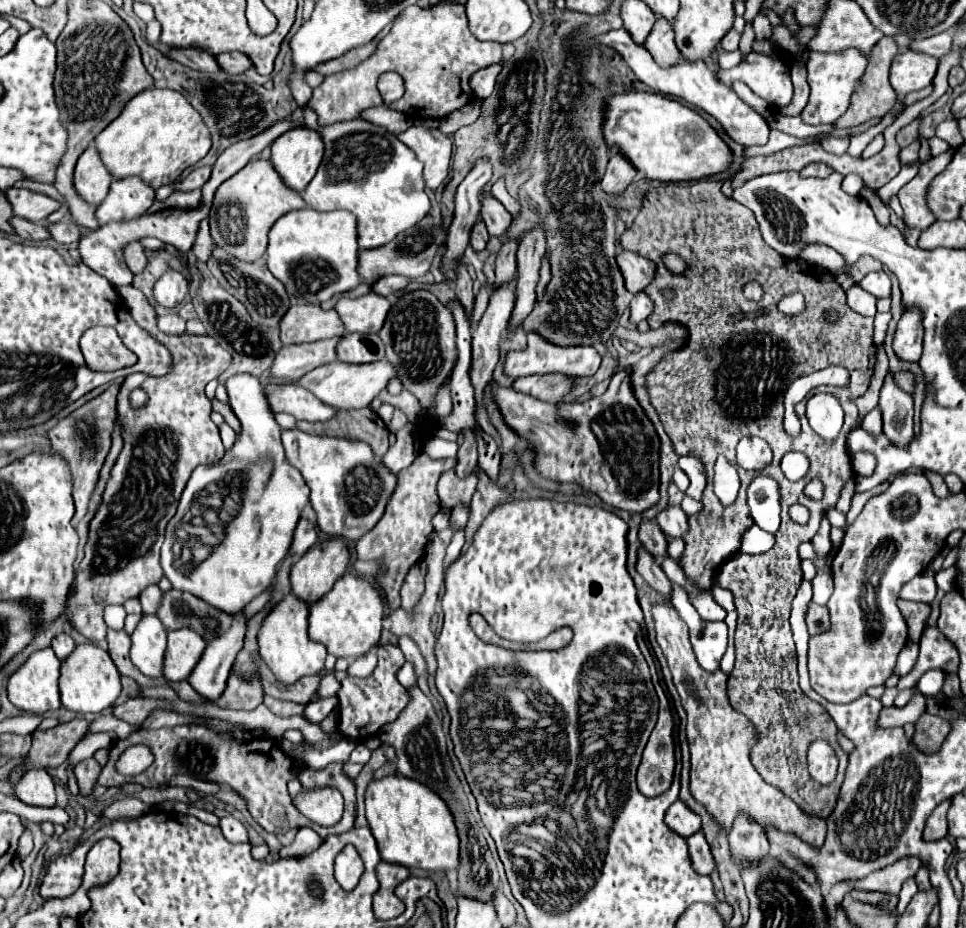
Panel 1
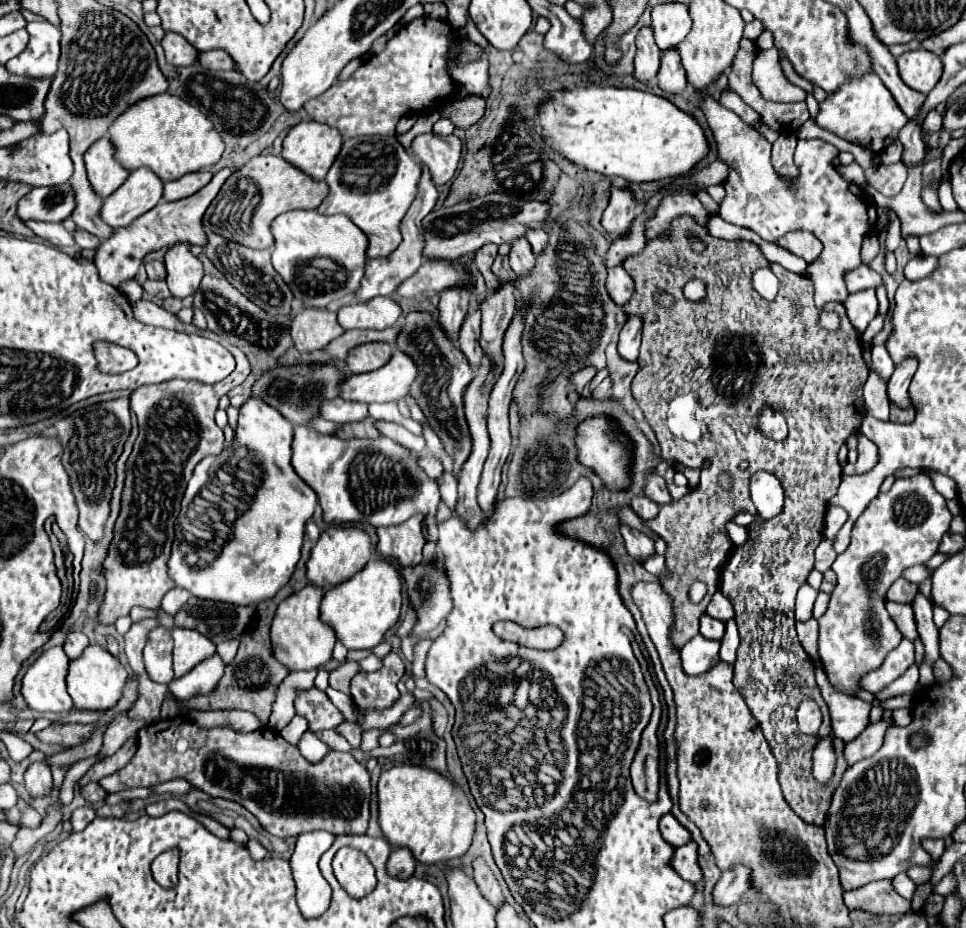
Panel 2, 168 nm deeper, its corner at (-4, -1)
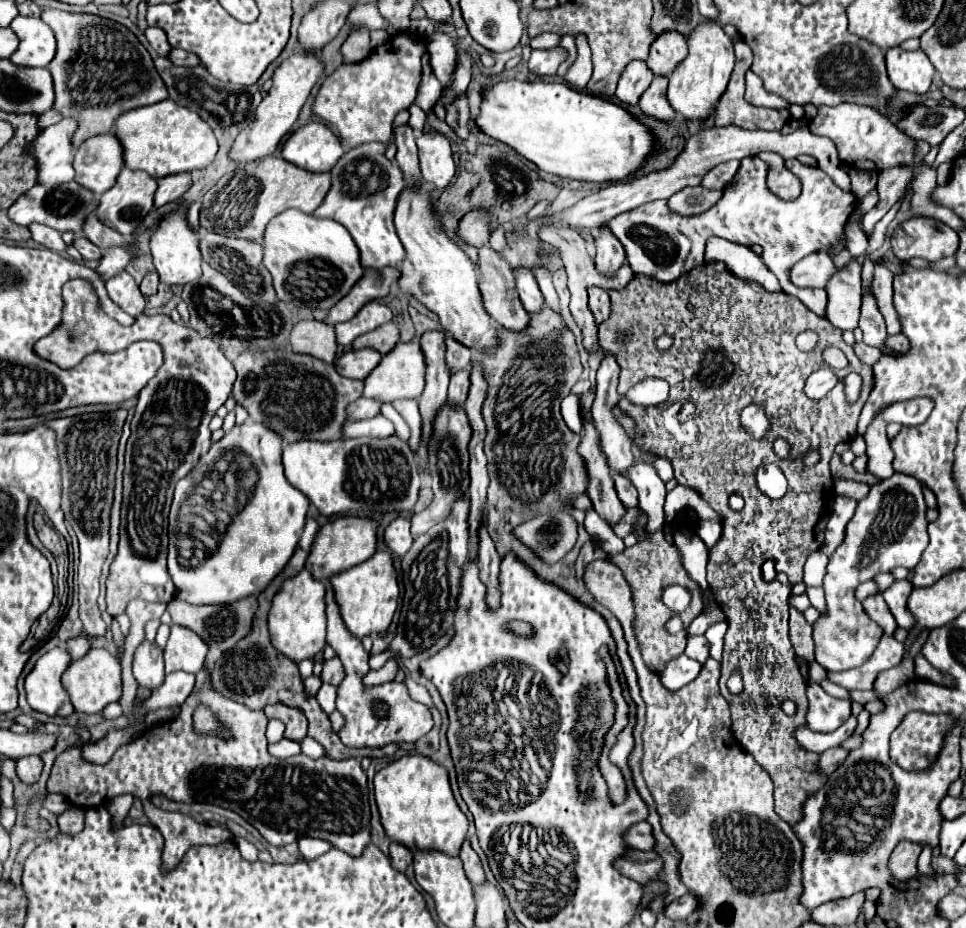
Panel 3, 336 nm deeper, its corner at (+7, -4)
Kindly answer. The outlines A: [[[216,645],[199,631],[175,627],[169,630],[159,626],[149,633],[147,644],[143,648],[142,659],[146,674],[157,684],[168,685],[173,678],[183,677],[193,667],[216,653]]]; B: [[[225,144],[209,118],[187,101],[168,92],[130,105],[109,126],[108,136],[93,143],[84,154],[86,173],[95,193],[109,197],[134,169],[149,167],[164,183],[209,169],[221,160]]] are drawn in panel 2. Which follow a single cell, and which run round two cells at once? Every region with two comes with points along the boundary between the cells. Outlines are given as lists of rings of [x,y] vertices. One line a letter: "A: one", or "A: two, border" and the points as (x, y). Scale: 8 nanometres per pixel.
A: two, border (172, 630), (171, 665), (174, 677)
B: two, border (109, 135), (110, 141), (114, 145), (117, 159), (129, 171)

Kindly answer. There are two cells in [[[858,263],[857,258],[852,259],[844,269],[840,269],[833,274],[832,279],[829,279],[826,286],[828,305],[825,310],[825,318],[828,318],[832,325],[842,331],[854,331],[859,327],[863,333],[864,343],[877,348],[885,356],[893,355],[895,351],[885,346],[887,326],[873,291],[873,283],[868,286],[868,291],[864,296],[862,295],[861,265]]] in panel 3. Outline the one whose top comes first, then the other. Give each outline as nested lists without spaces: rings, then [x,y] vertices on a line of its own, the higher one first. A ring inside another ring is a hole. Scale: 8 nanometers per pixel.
[[[852,259],[844,269],[833,274],[826,286],[828,302],[825,318],[837,329],[854,331],[859,327],[862,299],[861,265]]]
[[[873,283],[868,286],[868,291],[861,299],[859,328],[861,333],[863,333],[863,342],[868,344],[868,346],[877,348],[885,356],[895,353],[894,350],[885,346],[887,326],[873,291]]]

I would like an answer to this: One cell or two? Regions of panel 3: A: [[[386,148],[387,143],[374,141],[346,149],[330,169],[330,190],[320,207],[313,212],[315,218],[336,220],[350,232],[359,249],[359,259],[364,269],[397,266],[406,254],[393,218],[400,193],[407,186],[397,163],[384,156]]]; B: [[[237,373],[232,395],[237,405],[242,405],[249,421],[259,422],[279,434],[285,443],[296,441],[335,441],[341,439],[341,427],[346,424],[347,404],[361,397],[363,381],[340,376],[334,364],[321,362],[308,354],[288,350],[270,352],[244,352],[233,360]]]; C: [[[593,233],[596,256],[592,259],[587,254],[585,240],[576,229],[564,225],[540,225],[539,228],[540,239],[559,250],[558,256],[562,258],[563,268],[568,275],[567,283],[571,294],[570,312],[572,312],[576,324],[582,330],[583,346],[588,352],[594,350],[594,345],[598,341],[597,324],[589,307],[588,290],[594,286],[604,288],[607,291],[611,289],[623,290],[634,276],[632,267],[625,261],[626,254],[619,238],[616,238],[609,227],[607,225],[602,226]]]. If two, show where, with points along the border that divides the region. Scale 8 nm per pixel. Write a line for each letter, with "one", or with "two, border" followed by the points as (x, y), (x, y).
A: one
B: one
C: two, border (593, 259), (592, 261), (596, 269), (605, 276), (613, 276), (625, 261)

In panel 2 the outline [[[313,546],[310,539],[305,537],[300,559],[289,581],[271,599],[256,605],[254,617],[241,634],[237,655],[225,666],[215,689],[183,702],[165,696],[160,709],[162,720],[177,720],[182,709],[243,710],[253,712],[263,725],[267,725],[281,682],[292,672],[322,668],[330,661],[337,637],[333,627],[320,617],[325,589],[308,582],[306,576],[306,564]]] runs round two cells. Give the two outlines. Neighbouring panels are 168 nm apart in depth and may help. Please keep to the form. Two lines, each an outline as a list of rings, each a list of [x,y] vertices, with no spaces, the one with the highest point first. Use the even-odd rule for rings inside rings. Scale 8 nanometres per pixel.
[[[305,537],[300,552],[300,559],[289,581],[271,599],[265,599],[256,605],[254,617],[251,618],[245,632],[241,634],[237,655],[235,655],[235,658],[229,665],[225,666],[223,676],[217,682],[215,689],[206,693],[206,695],[199,695],[183,702],[170,696],[165,696],[160,709],[160,718],[162,720],[177,720],[182,709],[199,709],[202,711],[243,710],[245,712],[253,712],[255,716],[259,717],[263,725],[268,724],[272,706],[276,699],[277,688],[287,676],[292,674],[288,667],[282,665],[275,658],[270,637],[272,621],[277,611],[277,606],[287,597],[293,595],[296,591],[300,591],[307,585],[306,564],[313,546],[314,544],[312,544],[310,539]]]
[[[307,582],[303,589],[296,591],[277,606],[270,629],[272,648],[275,658],[291,672],[322,668],[332,658],[337,637],[333,627],[320,617],[324,590],[313,582]]]

